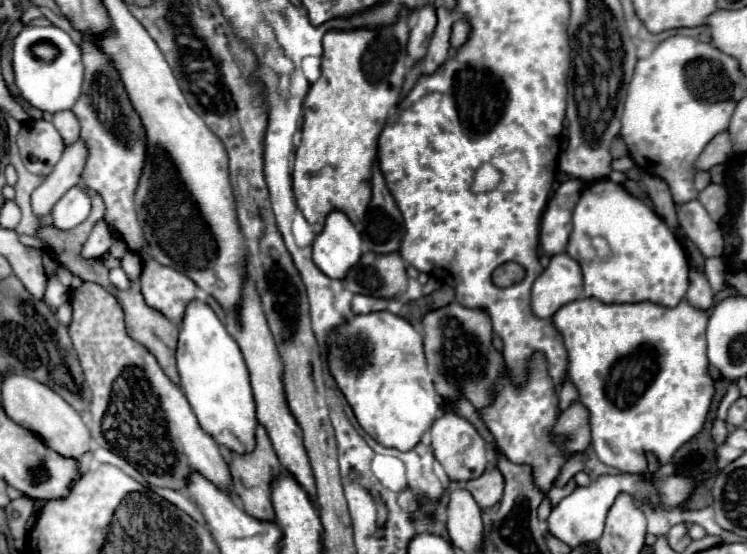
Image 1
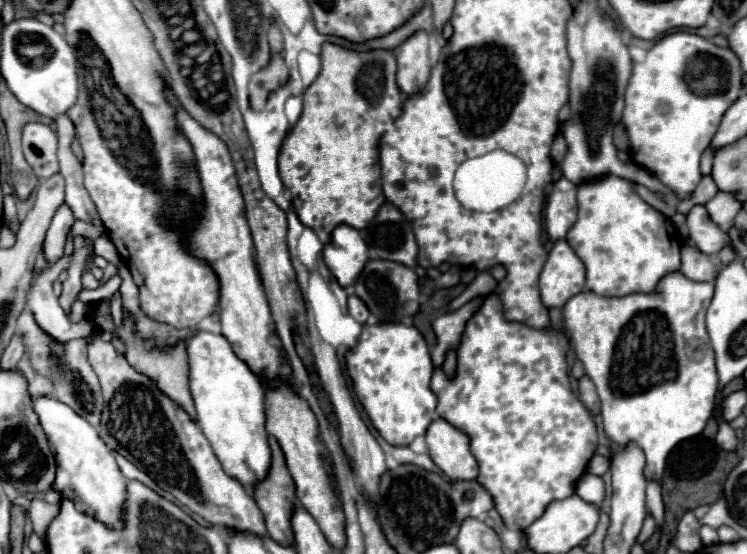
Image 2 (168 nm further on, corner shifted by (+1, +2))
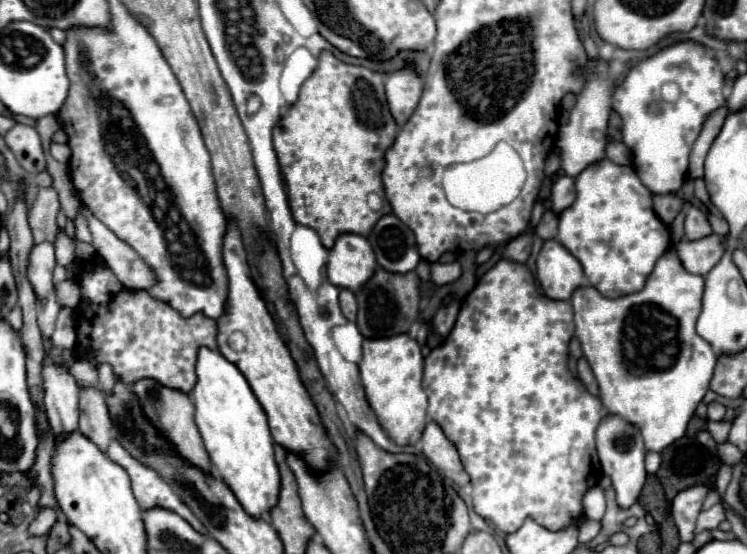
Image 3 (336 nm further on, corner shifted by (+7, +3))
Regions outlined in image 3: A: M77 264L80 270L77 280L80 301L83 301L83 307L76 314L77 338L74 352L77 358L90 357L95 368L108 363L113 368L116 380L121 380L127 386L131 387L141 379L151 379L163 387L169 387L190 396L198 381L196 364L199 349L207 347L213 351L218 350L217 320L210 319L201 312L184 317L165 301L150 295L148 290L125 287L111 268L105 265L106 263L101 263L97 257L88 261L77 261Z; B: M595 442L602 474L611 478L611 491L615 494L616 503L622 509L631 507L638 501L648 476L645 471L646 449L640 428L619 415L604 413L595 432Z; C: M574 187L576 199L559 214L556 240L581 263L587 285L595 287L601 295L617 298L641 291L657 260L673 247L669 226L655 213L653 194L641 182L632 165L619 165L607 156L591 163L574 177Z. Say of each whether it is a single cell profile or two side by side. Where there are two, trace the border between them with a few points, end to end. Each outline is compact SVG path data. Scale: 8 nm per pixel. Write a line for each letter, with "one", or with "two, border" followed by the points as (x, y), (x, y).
A: one
B: one
C: one

